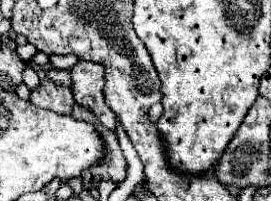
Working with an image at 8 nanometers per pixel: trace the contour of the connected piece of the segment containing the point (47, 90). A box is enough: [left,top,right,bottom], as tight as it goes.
[31,78,75,114]

